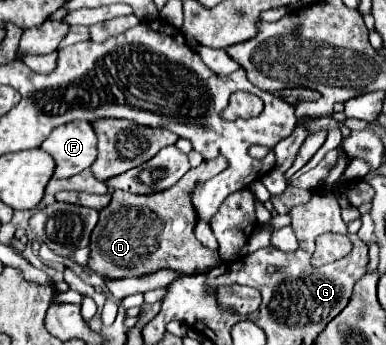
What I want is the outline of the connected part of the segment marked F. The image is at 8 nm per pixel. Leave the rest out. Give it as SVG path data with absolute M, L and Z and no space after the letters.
M87 121L59 125L41 145L55 161L55 179L67 179L87 169L97 157L97 137Z

